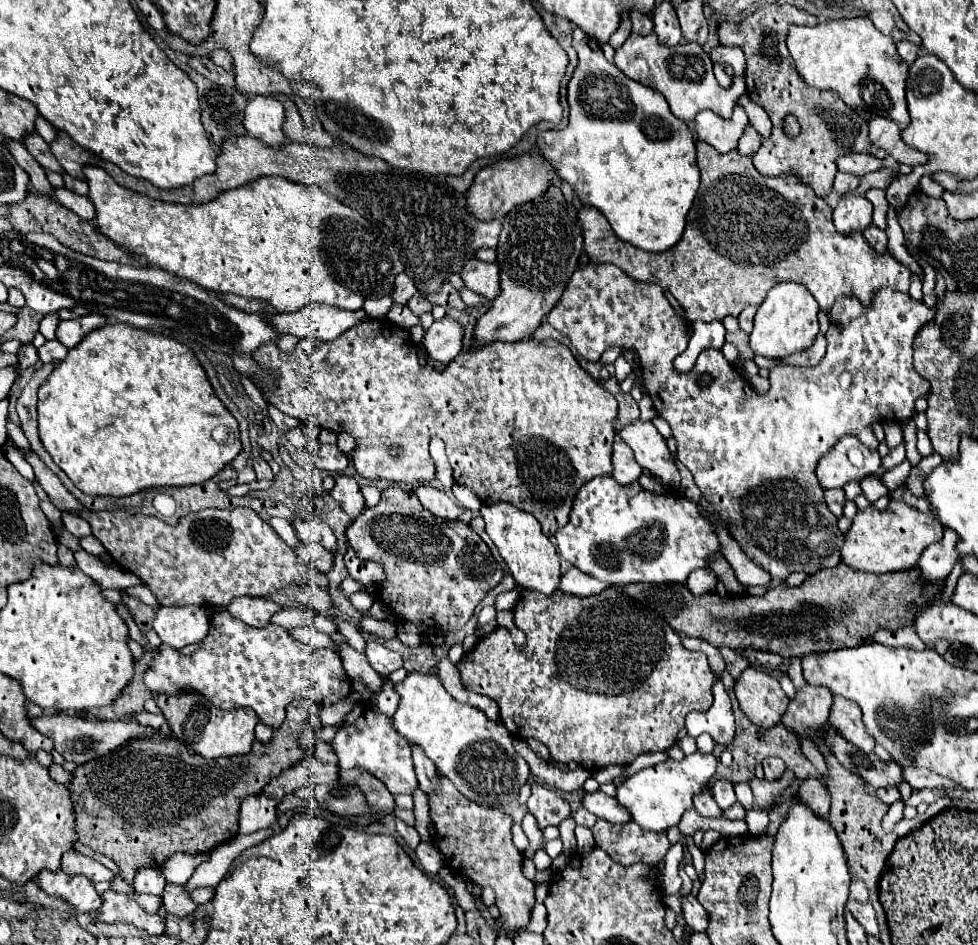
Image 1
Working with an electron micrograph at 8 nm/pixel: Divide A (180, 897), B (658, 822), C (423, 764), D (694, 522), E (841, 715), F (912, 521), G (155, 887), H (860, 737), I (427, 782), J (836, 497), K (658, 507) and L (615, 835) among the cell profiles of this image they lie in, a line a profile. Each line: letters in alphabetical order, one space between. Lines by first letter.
A
B
C I
D K
E H
F
G
J
L

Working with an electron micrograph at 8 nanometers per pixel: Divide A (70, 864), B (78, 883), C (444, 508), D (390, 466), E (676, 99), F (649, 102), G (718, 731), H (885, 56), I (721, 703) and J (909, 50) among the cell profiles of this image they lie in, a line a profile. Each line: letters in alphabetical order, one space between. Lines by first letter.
A
B
C
D
E
F
G I
H
J

